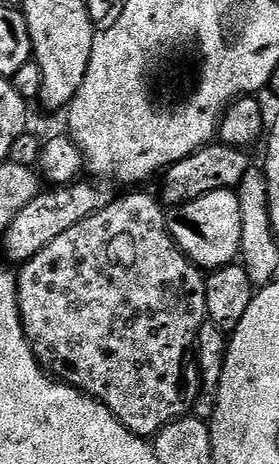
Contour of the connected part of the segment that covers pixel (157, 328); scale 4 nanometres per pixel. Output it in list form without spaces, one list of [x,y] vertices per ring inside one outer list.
[[[131,193],[128,197],[116,196],[104,209],[89,215],[89,219],[81,219],[77,227],[69,227],[58,239],[53,239],[49,247],[45,247],[33,259],[22,266],[17,273],[17,288],[19,291],[19,318],[23,321],[23,330],[31,343],[31,350],[40,365],[50,376],[60,380],[65,385],[96,397],[105,407],[109,407],[112,415],[120,421],[131,433],[141,438],[151,439],[165,428],[170,421],[178,417],[186,417],[192,412],[195,400],[199,397],[199,369],[191,365],[195,357],[195,344],[199,341],[199,332],[203,325],[208,324],[207,304],[205,303],[205,287],[207,278],[204,270],[193,264],[180,251],[167,226],[167,213],[158,200],[154,201],[147,193]]]

